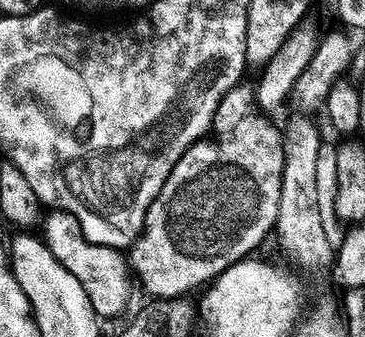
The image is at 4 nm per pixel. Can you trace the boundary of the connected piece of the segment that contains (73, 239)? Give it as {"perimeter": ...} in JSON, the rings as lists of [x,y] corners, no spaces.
{"perimeter":[[[53,208],[48,211],[49,215],[40,223],[40,237],[51,248],[51,256],[83,284],[83,292],[87,292],[87,300],[91,300],[91,308],[97,313],[98,319],[113,318],[125,310],[129,302],[129,278],[131,282],[131,271],[126,257],[116,246],[104,246],[95,244],[83,236],[83,228],[75,216],[71,216],[65,210]]]}

